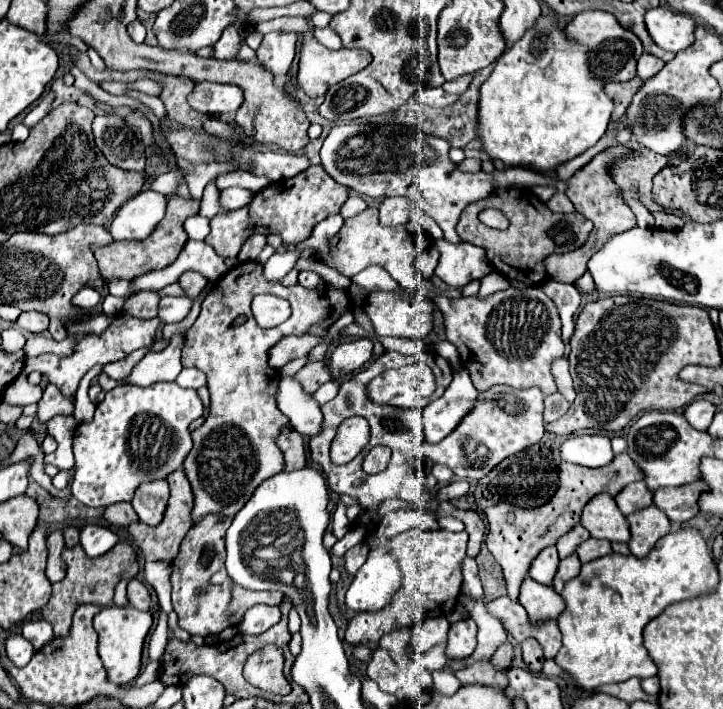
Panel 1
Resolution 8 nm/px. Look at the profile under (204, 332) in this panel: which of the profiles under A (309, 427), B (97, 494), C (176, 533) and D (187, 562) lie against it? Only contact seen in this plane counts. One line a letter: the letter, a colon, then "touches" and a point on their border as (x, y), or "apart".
A: touches (277, 403)
B: touches (190, 450)
C: touches (191, 492)
D: touches (212, 513)

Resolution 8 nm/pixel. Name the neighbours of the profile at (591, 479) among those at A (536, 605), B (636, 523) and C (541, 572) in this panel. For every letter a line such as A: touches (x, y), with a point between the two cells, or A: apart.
A: touches (519, 588)
B: apart
C: touches (536, 556)

